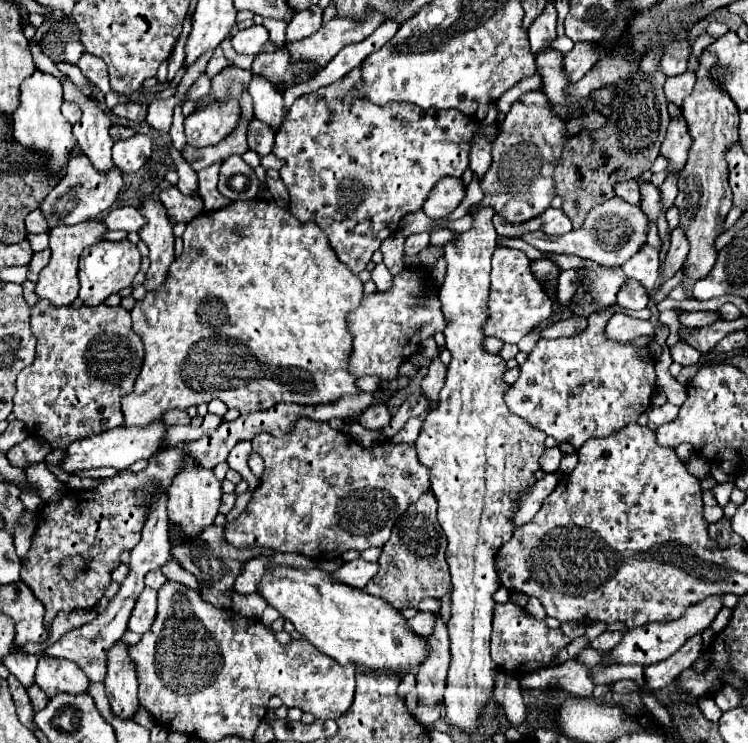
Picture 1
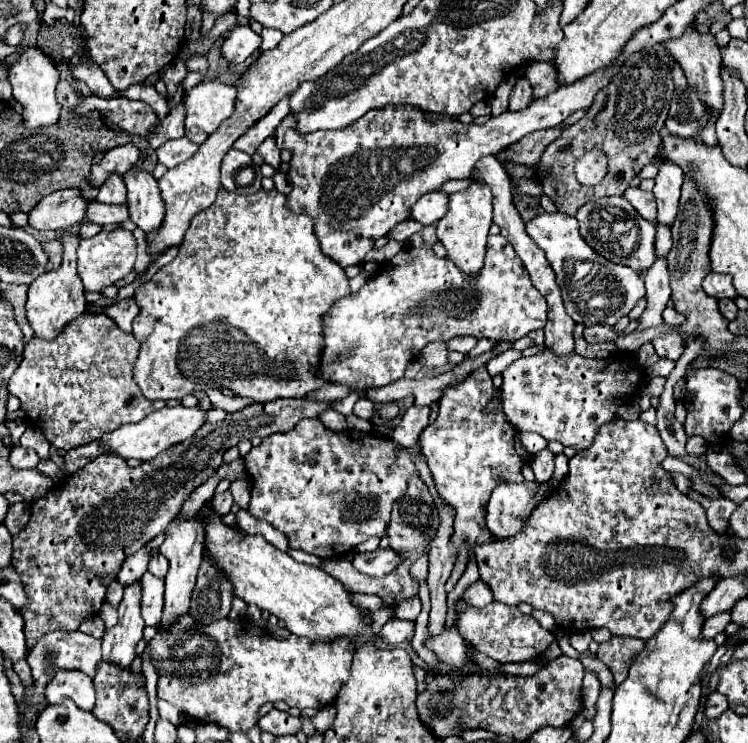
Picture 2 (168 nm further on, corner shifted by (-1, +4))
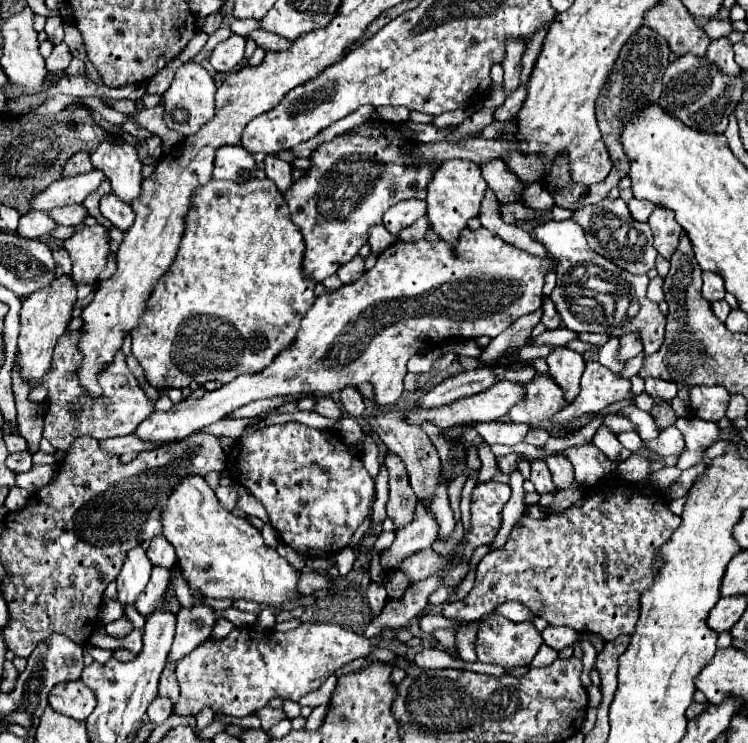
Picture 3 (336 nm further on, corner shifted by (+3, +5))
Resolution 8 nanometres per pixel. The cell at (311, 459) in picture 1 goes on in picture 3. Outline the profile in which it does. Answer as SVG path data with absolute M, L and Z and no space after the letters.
M285 422L255 430L245 428L243 436L227 456L227 472L237 484L241 484L243 478L243 486L263 502L281 542L309 558L329 556L345 548L353 532L367 518L369 506L375 500L375 482L367 474L361 456L351 452L335 432L315 430L301 422Z

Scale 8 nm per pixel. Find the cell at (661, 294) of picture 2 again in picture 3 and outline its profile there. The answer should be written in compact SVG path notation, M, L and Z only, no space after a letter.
M623 334L619 338L619 352L617 352L617 360L619 362L627 362L629 358L635 358L643 346L641 346L641 338L637 338L639 334Z

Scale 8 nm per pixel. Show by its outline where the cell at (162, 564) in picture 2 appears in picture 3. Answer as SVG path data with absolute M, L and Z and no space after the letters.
M157 536L153 538L153 542L147 548L147 556L153 562L153 566L163 566L163 568L171 568L177 562L175 550L173 546L167 542L165 536Z

